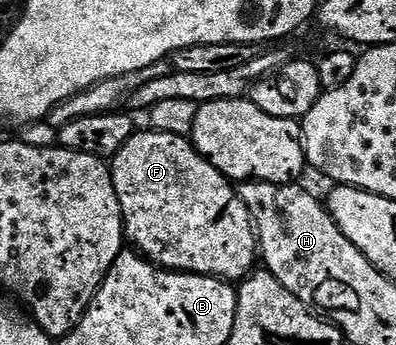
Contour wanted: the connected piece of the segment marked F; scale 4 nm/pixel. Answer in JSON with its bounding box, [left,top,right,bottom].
[109,128,260,280]

